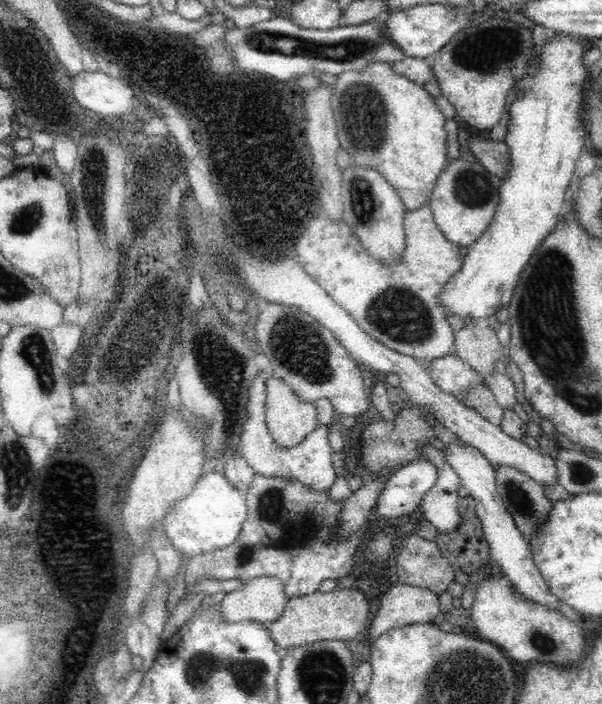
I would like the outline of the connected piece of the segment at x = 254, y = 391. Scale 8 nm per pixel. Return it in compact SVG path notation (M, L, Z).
M262 373L254 377L250 385L247 401L247 421L244 424L244 432L241 436L241 455L246 463L252 467L255 473L268 478L284 479L288 483L300 483L310 486L312 490L318 490L320 493L326 493L332 486L335 477L334 467L332 466L333 449L328 444L328 426L322 425L320 430L312 431L303 443L291 449L280 449L276 443L270 439L270 433L264 423L264 402L266 402L266 393L264 393L264 378Z

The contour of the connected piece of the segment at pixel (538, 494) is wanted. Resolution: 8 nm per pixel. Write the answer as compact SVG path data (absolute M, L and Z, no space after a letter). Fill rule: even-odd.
M496 466L496 486L506 511L514 519L516 529L522 534L525 544L532 548L534 534L547 522L554 501L546 496L544 489L510 467Z

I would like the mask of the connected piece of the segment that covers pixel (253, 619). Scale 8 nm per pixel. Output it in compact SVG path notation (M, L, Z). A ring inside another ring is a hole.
M246 579L239 590L226 593L222 599L221 622L275 623L287 602L278 579Z

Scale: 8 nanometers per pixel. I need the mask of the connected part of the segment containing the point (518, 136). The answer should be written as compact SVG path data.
M560 37L559 39L550 39L542 49L542 66L538 73L530 73L524 85L522 86L521 93L519 93L518 100L514 101L510 106L510 126L508 126L508 134L506 134L505 143L509 153L511 154L511 171L507 174L507 177L502 181L500 185L500 204L498 204L498 210L494 215L492 224L488 227L488 230L475 243L472 243L466 250L466 256L462 258L462 264L458 268L458 272L454 273L454 276L450 276L450 280L444 284L444 288L440 290L438 298L436 298L436 304L438 307L442 307L444 311L444 317L458 317L465 323L480 322L485 323L485 320L489 316L494 316L500 309L508 309L510 301L513 299L514 289L519 281L522 271L529 263L530 258L539 249L542 241L557 227L557 222L560 220L560 216L564 214L564 200L566 188L572 180L572 175L575 170L576 160L580 156L580 151L584 144L584 126L582 125L582 80L586 78L586 69L582 67L581 60L585 53L584 47L580 43L582 39L571 37Z

